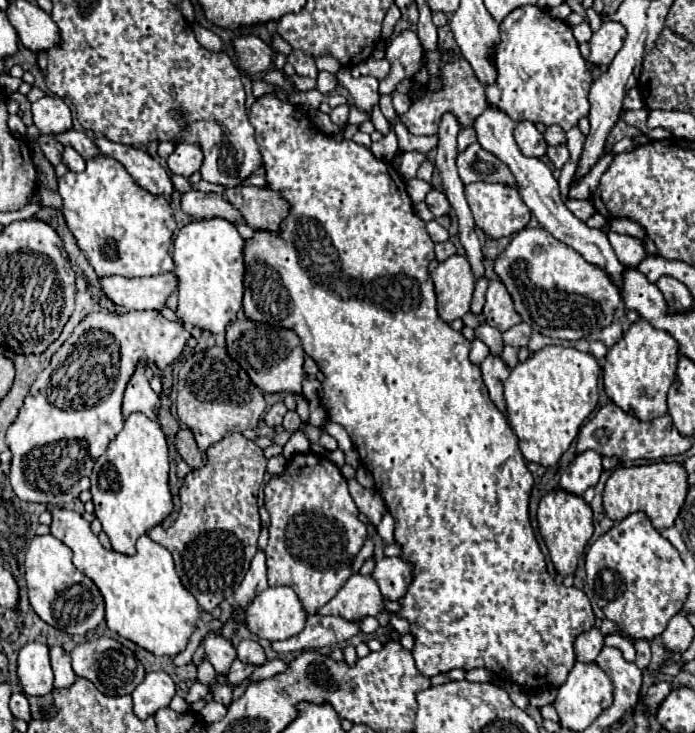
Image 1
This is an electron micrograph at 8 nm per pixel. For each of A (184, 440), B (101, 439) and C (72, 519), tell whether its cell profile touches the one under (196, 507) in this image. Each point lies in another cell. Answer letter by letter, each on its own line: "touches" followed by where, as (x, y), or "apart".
A: touches (204, 464)
B: apart
C: touches (176, 570)

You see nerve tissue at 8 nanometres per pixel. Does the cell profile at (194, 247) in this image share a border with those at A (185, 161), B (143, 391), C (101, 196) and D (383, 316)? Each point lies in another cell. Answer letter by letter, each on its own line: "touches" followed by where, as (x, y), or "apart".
A: apart
B: apart
C: touches (172, 256)
D: touches (243, 275)

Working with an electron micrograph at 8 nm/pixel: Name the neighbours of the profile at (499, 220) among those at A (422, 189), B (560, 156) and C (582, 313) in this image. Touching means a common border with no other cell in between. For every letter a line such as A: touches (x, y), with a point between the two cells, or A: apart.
A: apart
B: apart
C: touches (520, 230)

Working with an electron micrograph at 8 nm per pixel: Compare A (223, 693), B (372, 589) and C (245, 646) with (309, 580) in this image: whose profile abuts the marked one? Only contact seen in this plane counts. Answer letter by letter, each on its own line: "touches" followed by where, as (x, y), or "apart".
A: apart
B: touches (335, 593)
C: apart

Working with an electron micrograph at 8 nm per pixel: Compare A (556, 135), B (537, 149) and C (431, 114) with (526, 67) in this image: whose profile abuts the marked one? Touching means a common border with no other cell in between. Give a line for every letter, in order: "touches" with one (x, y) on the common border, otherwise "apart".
A: touches (557, 125)
B: touches (527, 119)
C: touches (486, 96)

